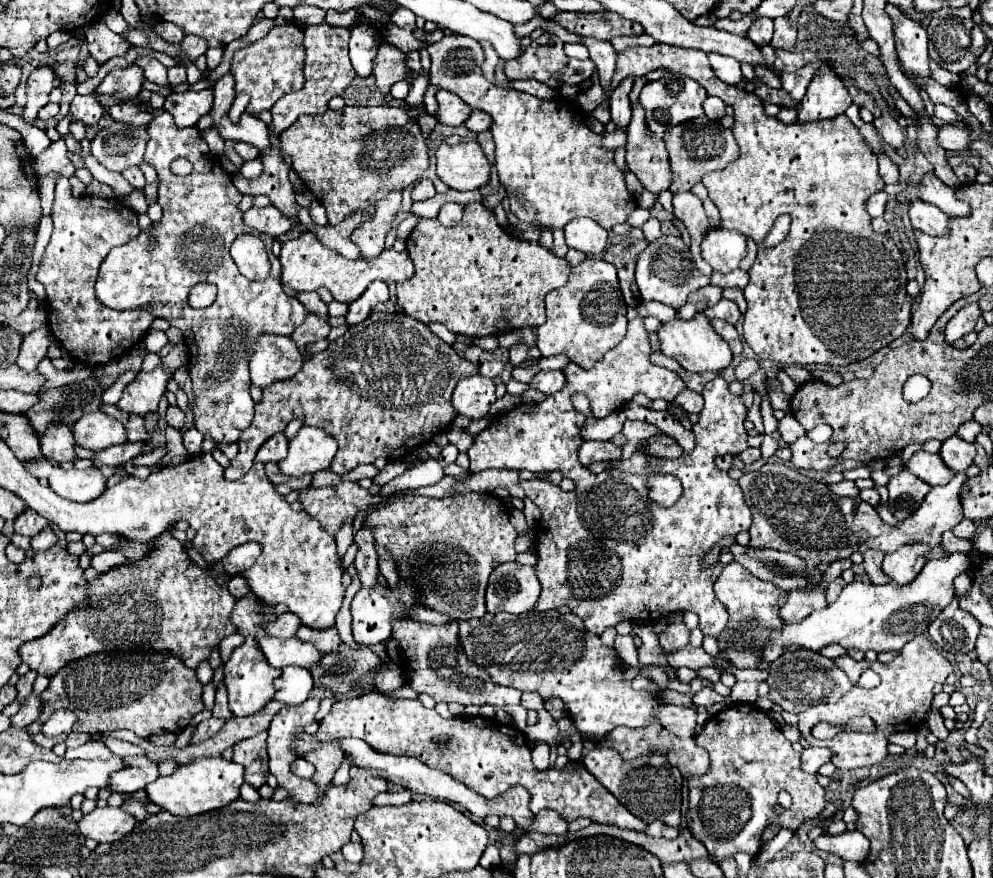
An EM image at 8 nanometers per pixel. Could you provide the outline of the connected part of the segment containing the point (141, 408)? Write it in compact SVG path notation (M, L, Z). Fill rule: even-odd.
M168 365L158 367L154 371L140 371L136 379L124 387L116 407L134 415L156 413L158 401L164 395L168 381L170 381Z

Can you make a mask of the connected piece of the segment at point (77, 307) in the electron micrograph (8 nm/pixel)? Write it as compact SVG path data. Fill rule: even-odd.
M58 177L58 181L56 181L56 199L52 205L52 215L54 215L54 219L52 219L54 233L50 237L50 243L42 255L42 261L40 261L38 273L36 273L36 281L40 281L48 293L46 311L48 311L48 323L50 323L52 335L82 365L88 365L88 367L104 365L104 363L120 357L126 349L130 349L138 341L142 341L144 335L150 331L152 321L156 319L154 311L150 311L146 307L134 309L134 311L108 309L100 303L100 299L96 297L96 291L94 291L98 269L100 269L102 261L106 259L106 255L110 253L110 249L124 245L138 237L138 233L140 233L138 215L132 209L124 207L124 203L118 199L100 199L100 197L74 199L70 193L68 177Z

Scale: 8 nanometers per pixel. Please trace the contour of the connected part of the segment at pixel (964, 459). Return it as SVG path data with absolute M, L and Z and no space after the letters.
M956 435L950 437L950 439L946 439L946 441L942 443L942 449L940 449L942 461L944 461L946 467L952 469L954 473L966 471L966 469L972 465L974 455L976 455L974 443L966 443L966 441L958 439Z

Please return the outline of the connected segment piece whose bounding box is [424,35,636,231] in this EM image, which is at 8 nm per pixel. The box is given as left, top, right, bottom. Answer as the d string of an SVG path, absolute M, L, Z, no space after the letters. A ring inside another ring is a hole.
M444 35L424 49L432 57L430 85L456 93L472 109L482 109L492 117L490 131L496 143L494 167L508 191L510 209L520 221L562 229L576 217L590 217L610 231L636 209L630 201L624 173L614 163L614 151L600 147L602 135L592 133L584 125L582 111L576 105L558 99L544 101L522 91L498 87L484 75L468 75L468 71L480 71L480 67L460 67L458 75L458 55L470 57L460 61L484 61L482 45L470 37Z

